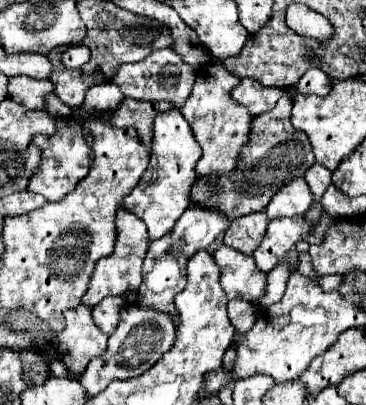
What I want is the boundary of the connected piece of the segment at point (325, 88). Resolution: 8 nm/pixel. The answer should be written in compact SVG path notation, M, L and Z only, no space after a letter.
M311 68L311 70L307 70L307 74L303 74L303 78L295 86L287 88L287 94L289 96L297 96L297 94L327 96L327 94L331 94L331 90L333 90L331 78L323 70Z

